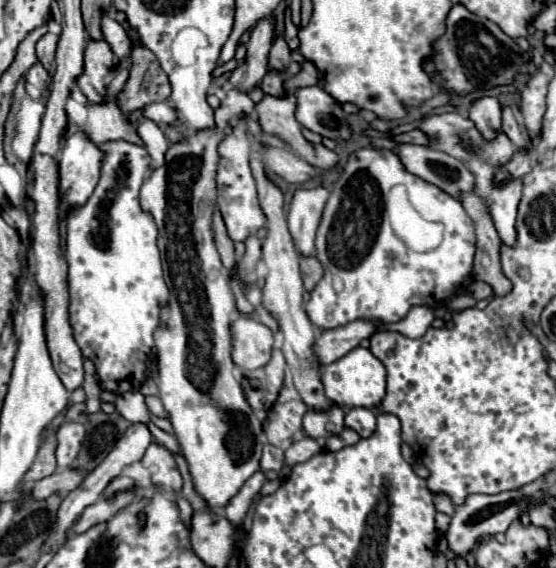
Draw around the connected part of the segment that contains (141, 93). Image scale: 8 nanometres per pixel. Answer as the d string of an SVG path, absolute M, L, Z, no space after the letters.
M134 42L132 46L132 66L130 78L124 92L120 94L120 108L124 112L134 112L152 102L162 102L170 98L170 82L164 70L160 68L152 50L144 44Z

